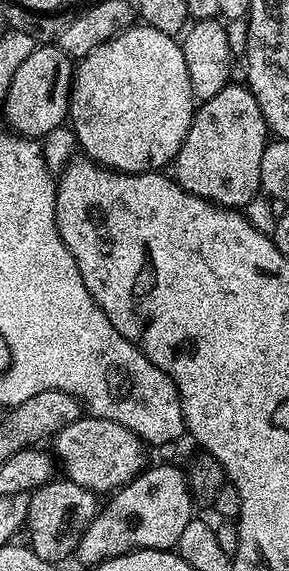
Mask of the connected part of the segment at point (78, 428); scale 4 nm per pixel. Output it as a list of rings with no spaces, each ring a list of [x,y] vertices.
[[[82,417],[78,421],[66,425],[66,429],[57,433],[50,445],[53,447],[51,450],[54,452],[59,466],[60,463],[64,466],[63,474],[66,478],[82,485],[82,489],[87,491],[115,492],[131,483],[146,467],[144,440],[139,439],[130,429],[126,429],[126,425],[109,419]]]

